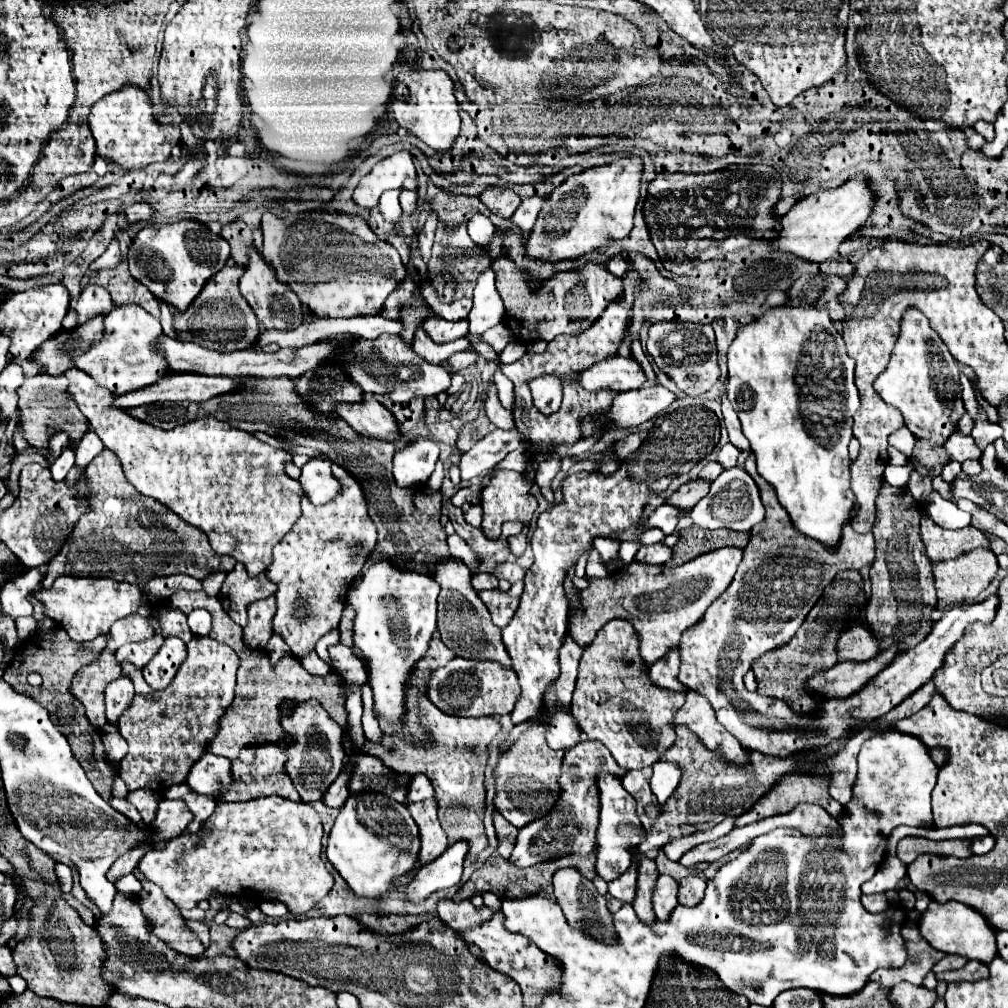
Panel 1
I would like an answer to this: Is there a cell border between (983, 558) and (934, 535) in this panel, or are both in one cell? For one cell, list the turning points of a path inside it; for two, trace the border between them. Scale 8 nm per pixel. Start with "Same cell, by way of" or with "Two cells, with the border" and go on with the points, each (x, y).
Two cells, with the border (932, 564), (937, 564), (940, 562), (949, 562), (950, 560), (961, 558), (962, 556), (968, 555), (970, 552), (973, 552), (978, 548), (991, 550)

